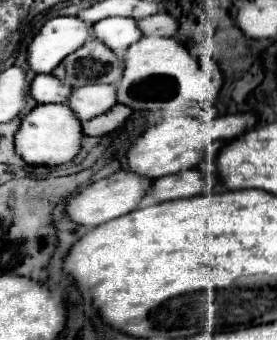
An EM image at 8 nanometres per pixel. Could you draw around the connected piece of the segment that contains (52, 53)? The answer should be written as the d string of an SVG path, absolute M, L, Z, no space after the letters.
M79 17L49 19L29 45L29 65L35 73L51 73L63 57L91 39L91 25Z

